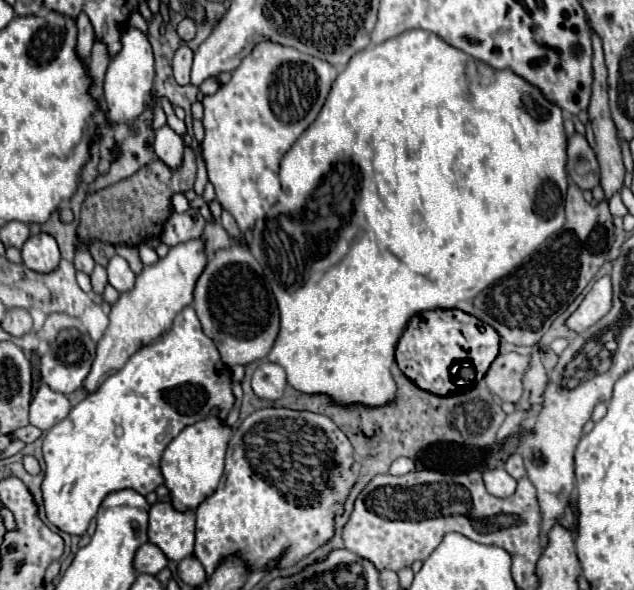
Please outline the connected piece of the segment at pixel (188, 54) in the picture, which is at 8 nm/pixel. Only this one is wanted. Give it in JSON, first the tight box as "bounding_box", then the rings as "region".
{"bounding_box":[173,46,193,86],"region":[[[179,46],[179,50],[173,56],[173,74],[177,84],[187,86],[189,84],[189,70],[191,70],[191,62],[193,62],[193,52],[189,50],[189,46]]]}

